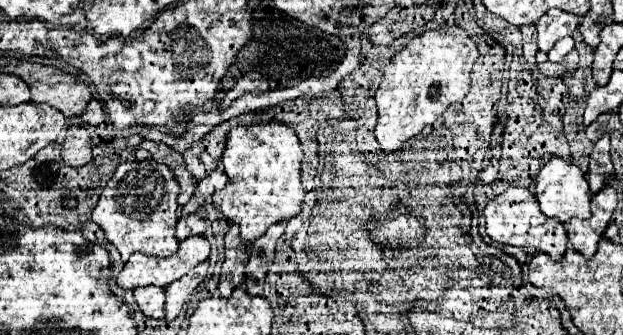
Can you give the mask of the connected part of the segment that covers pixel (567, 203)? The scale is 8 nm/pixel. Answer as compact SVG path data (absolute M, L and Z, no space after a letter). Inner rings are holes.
M551 158L539 172L537 180L535 180L535 198L541 206L541 212L547 218L559 220L561 224L569 222L571 218L589 218L591 210L589 210L589 202L591 202L591 192L589 192L589 184L585 174L581 172L581 168L577 168L575 164L563 160L563 158Z

